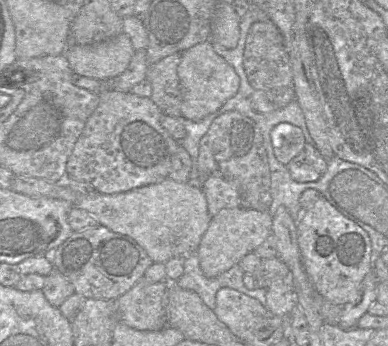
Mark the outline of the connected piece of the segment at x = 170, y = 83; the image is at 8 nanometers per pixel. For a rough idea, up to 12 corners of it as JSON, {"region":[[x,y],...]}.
{"region":[[182,52],[149,65],[150,98],[170,116],[181,116],[177,68]]}

